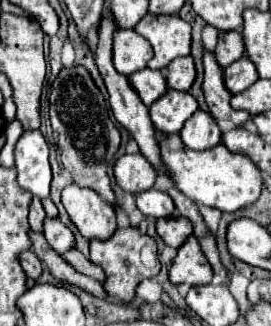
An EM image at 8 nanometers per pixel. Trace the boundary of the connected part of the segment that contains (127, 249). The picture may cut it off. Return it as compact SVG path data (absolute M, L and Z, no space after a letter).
M129 226L129 228L123 228L123 230L117 230L111 238L107 240L93 240L91 242L91 260L95 264L99 264L103 270L105 270L105 284L103 288L107 290L107 294L111 296L119 296L123 298L125 302L129 302L133 296L135 296L135 286L145 280L145 278L153 278L159 274L159 262L155 266L145 266L145 262L141 260L141 250L145 246L157 246L155 240L149 236L149 234L141 234L137 228Z

